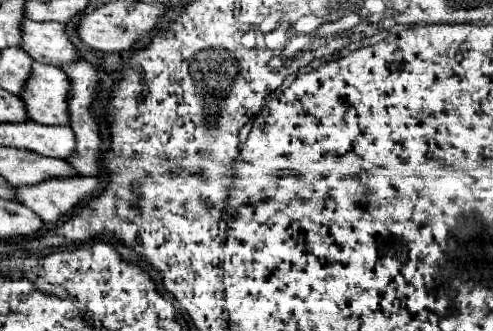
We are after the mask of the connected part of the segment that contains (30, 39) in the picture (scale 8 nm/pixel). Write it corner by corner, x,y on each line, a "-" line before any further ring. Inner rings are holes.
24,18
20,22
20,48
36,62
60,66
78,60
78,50
68,40
66,28
60,22
34,22

